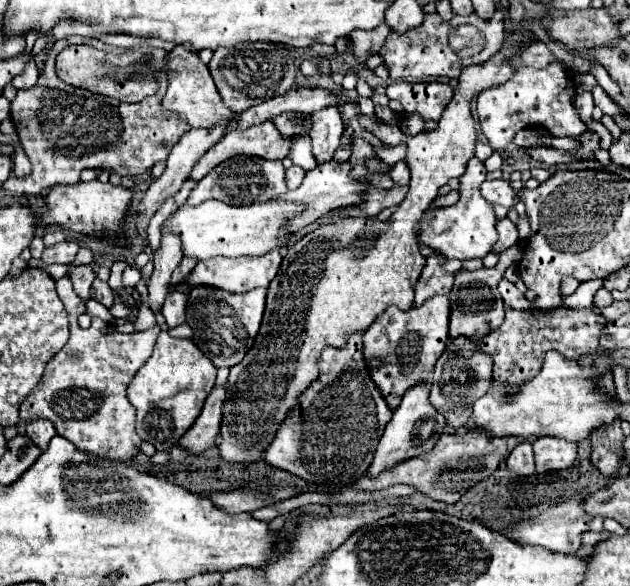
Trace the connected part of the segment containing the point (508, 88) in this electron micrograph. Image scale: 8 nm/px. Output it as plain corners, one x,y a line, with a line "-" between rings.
554,61
544,69
518,69
506,83
480,91
476,99
480,127
492,149
504,151
522,129
540,129
554,137
578,139
586,125
574,107
576,91
568,83
574,83
574,79
560,61

